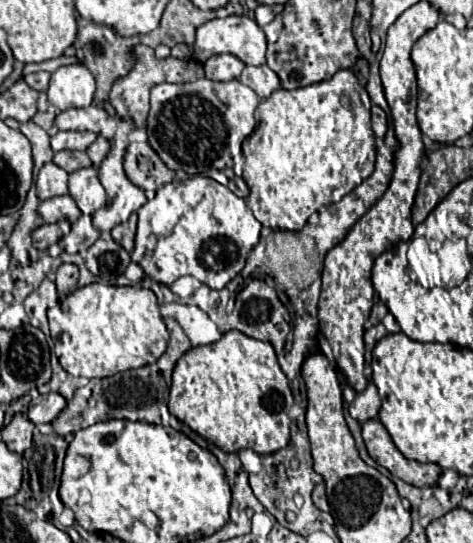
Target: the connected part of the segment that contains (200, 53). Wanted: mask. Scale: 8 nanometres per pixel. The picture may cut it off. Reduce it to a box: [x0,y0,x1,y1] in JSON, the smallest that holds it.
[193,16,267,66]

